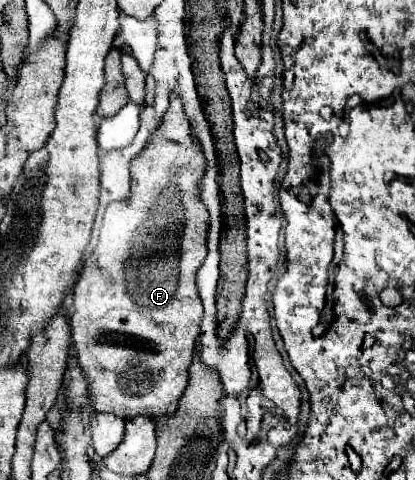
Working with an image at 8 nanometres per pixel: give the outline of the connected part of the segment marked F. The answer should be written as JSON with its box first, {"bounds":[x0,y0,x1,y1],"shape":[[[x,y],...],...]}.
{"bounds":[72,92,208,420],"shape":[[[172,92],[162,124],[152,132],[146,148],[130,162],[130,196],[106,206],[98,246],[84,262],[72,290],[72,340],[78,364],[90,382],[92,408],[96,412],[108,412],[122,420],[136,416],[158,418],[186,390],[188,368],[194,358],[202,320],[196,272],[208,254],[208,210],[200,200],[200,178],[204,170],[206,158],[202,146],[192,136],[192,124],[184,114],[180,94]]]}

